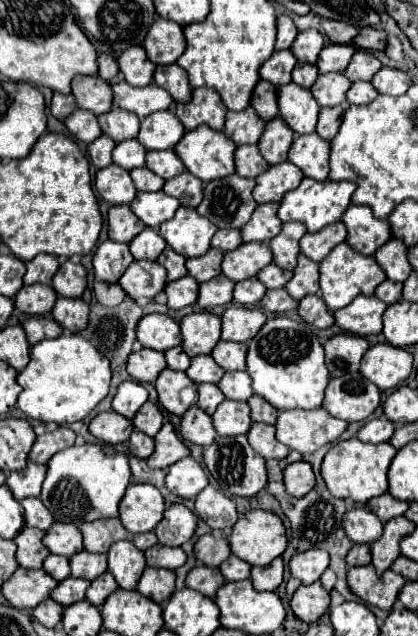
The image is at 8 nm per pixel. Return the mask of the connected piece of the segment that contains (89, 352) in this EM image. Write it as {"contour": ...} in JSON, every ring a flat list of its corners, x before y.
{"contour":[[61,335,45,339,31,347,29,365,19,371,17,383,23,387,17,407,35,421,67,425,87,417,95,405,109,393,109,359,79,335]]}

